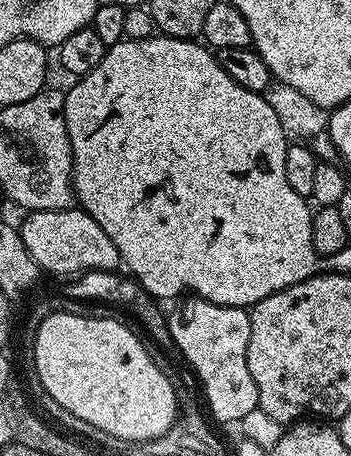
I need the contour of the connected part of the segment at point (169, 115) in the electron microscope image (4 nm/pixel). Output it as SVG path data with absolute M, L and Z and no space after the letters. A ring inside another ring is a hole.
M154 35L130 41L122 39L106 48L99 67L85 77L74 80L65 93L65 122L73 152L73 191L75 201L85 213L103 229L107 239L115 243L121 265L154 299L196 295L211 303L248 310L255 303L267 299L275 291L283 291L303 279L313 276L319 254L311 243L311 219L314 210L306 198L291 191L287 171L283 168L287 136L279 118L271 109L265 95L240 86L224 70L214 50L200 40Z

